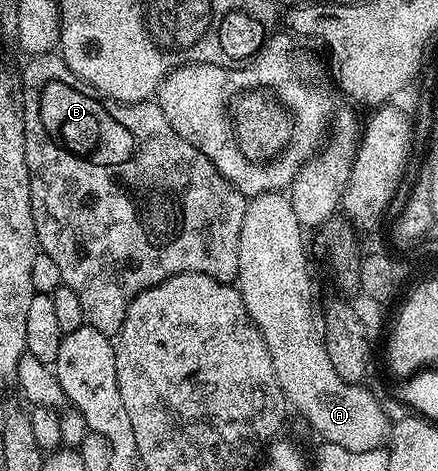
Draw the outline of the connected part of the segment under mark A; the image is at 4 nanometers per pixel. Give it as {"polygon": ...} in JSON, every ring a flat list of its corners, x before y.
{"polygon":[[273,192,270,194,257,194,249,201,246,208,246,216,242,216,242,232,240,233,240,243,238,244,238,272,236,273,236,282,242,300,246,304,246,312,250,316,250,320,260,329,262,340,266,342,266,348,270,354,270,360,274,366,274,376,278,376,278,384,282,388,285,398,288,399,291,409,296,410,317,430,323,441,333,442,342,448,350,448,351,450,378,450,381,449,382,442,380,438,384,438,388,434,390,428,389,417,385,413,385,407,382,402,375,398,368,390,363,390,364,386,355,382,347,382,339,378,334,367,330,364,330,359,326,354,324,347,323,333,318,329,318,314,312,311,312,274,308,271,308,254,304,251,304,238,302,235,302,227,298,216,294,216,294,208,292,207,291,197,284,192]]}

